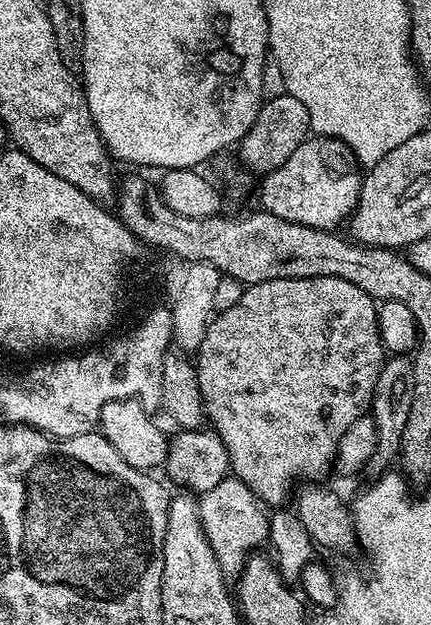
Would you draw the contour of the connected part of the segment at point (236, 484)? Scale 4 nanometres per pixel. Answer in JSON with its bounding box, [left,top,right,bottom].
[199,476,269,580]

